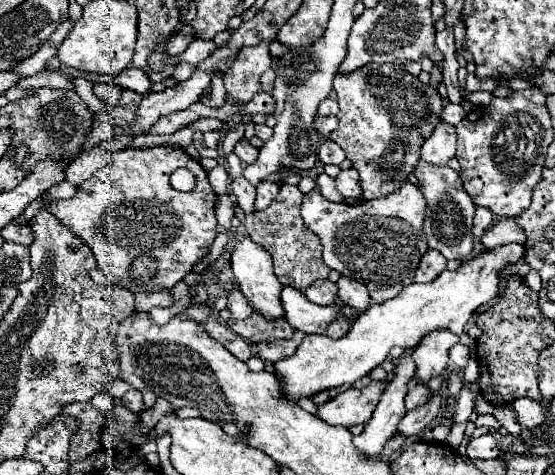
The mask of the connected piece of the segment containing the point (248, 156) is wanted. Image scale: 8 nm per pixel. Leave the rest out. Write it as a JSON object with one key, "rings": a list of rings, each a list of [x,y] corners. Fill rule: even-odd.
{"rings":[[[243,138],[241,142],[237,142],[237,146],[235,146],[235,154],[237,154],[245,164],[251,164],[251,162],[257,158],[257,152],[259,152],[259,150],[253,148],[247,138]]]}

